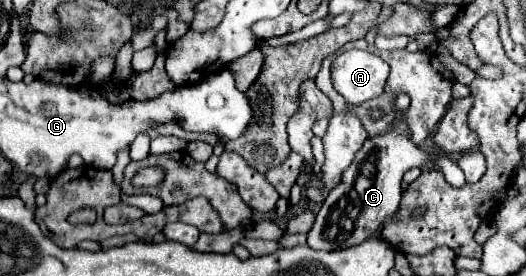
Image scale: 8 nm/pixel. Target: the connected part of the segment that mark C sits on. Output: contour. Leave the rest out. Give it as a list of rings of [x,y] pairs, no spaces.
[[[397,93],[393,97],[393,107],[397,111],[397,117],[389,125],[385,133],[379,133],[363,143],[363,147],[357,151],[353,163],[341,173],[341,181],[337,187],[333,187],[323,203],[323,207],[317,213],[315,225],[307,233],[307,245],[311,249],[323,249],[323,251],[337,251],[337,249],[347,249],[363,243],[377,227],[381,221],[395,213],[401,203],[401,181],[405,171],[413,167],[423,167],[431,159],[443,169],[445,179],[453,187],[465,187],[465,175],[457,163],[453,163],[447,155],[439,155],[437,151],[421,151],[409,133],[409,125],[405,123],[405,113],[409,109],[409,95],[407,93]]]

